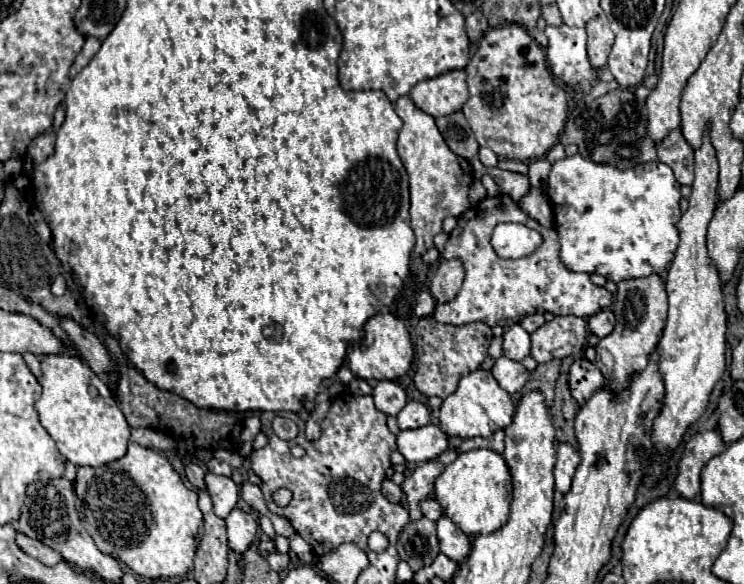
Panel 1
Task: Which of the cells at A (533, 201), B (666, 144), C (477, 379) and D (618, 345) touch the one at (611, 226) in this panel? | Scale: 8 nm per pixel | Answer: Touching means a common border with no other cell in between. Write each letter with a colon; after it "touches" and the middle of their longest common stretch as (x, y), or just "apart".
A: touches (551, 206)
B: touches (671, 170)
C: apart
D: touches (641, 277)

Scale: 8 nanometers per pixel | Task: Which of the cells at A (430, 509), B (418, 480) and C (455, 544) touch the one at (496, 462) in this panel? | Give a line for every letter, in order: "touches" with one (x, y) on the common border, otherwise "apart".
A: touches (439, 505)
B: touches (437, 478)
C: touches (456, 525)

